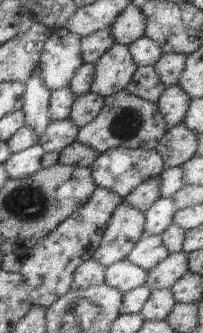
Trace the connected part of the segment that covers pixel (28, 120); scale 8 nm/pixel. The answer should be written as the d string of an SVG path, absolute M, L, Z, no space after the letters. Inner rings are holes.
M37 72L33 73L33 76L27 80L24 84L25 94L23 94L23 126L25 128L33 128L37 138L43 136L43 132L47 128L47 125L52 121L49 116L49 96L51 91L43 80L39 78Z

